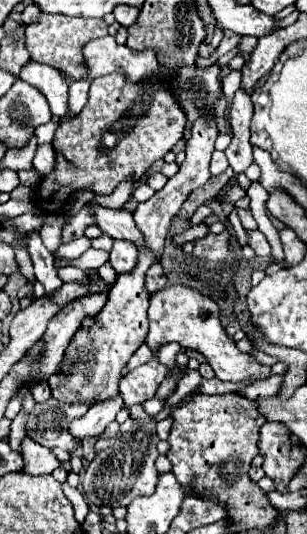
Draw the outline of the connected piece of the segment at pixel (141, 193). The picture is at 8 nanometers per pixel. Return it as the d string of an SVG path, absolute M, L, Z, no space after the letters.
M139 183L133 190L133 197L140 203L148 200L156 193L145 183Z

